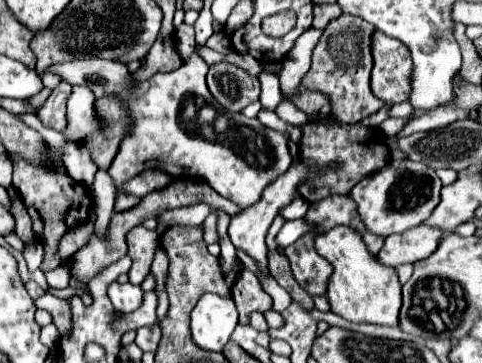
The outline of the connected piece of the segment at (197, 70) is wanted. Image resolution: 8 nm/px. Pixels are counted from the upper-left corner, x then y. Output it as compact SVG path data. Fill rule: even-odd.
M196 44L192 57L180 69L172 73L156 73L156 77L140 81L140 85L124 85L124 81L128 81L132 73L120 61L82 59L48 69L52 73L58 73L70 85L88 85L90 89L94 89L96 97L104 97L104 85L108 85L106 95L120 97L120 101L128 105L128 113L132 113L132 129L124 137L124 143L120 143L118 155L108 169L108 175L118 187L114 211L126 211L139 203L138 197L124 193L120 187L124 185L124 181L140 175L144 169L160 169L164 173L172 173L172 177L182 177L184 173L188 177L198 175L222 197L230 199L238 207L248 207L260 199L262 191L272 181L276 181L276 177L286 173L286 167L292 165L292 155L288 151L290 137L286 131L274 131L262 125L258 119L246 119L240 113L226 111L216 103L206 87L208 65L198 55L198 46ZM204 101L206 105L212 105L226 113L236 125L236 135L232 139L208 141L194 131L184 131L184 107L198 107Z

